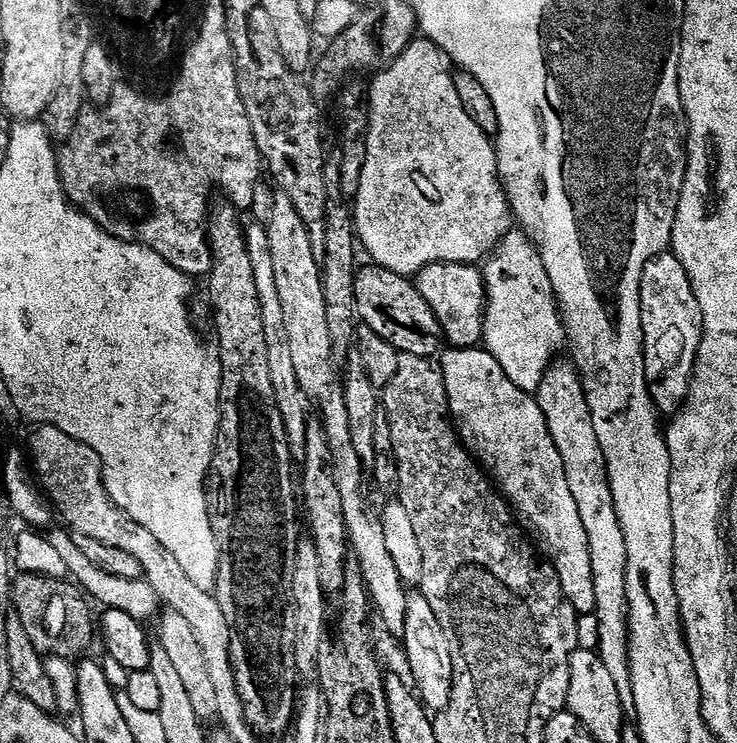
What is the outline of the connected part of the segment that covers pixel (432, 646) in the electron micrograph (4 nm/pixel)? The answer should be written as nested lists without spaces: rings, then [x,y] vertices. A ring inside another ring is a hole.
[[[412,594],[408,597],[402,643],[404,643],[404,656],[408,659],[407,675],[410,680],[412,675],[411,683],[419,695],[420,703],[432,714],[446,710],[452,693],[450,642],[446,642],[446,634],[442,626],[438,626],[438,618],[434,618],[434,609],[425,596]]]

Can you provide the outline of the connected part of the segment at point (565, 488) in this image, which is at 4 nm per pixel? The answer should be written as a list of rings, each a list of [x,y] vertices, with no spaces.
[[[480,346],[445,351],[438,363],[444,370],[448,411],[460,443],[483,465],[495,487],[514,509],[519,527],[527,533],[533,545],[542,553],[543,559],[556,571],[558,582],[562,582],[562,594],[570,602],[570,606],[574,606],[577,617],[595,613],[590,538],[586,538],[582,518],[578,515],[578,505],[574,503],[574,494],[570,494],[570,482],[566,482],[566,466],[562,462],[562,454],[558,454],[558,446],[554,446],[550,426],[535,395],[518,390],[518,386],[514,386],[514,382],[506,378],[506,370],[502,370],[496,359]]]

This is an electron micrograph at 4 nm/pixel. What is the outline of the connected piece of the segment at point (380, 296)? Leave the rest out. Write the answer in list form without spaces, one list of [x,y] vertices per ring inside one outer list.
[[[369,263],[367,267],[361,267],[357,271],[354,282],[359,323],[374,330],[378,338],[386,338],[386,342],[390,342],[390,346],[394,346],[402,354],[435,357],[445,343],[444,331],[438,318],[434,318],[434,310],[430,310],[426,298],[418,294],[415,283],[409,277],[386,270],[379,264]]]

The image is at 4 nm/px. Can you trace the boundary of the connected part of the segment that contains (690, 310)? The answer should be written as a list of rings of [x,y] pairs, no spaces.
[[[671,251],[661,252],[646,262],[640,283],[640,309],[650,398],[657,413],[675,414],[683,408],[684,400],[688,397],[704,323],[702,310],[698,310],[698,298],[694,298],[694,286],[690,286],[690,278],[686,274],[686,266],[682,266]]]

